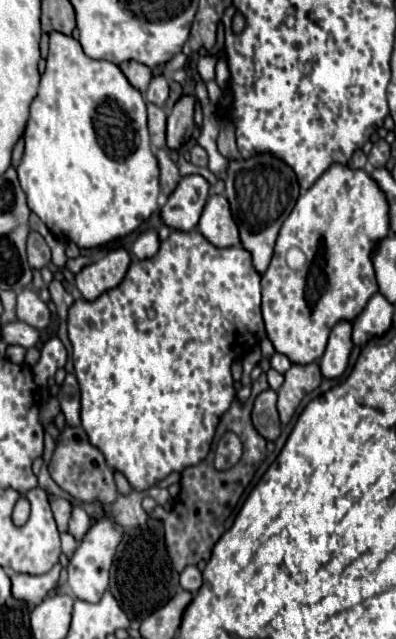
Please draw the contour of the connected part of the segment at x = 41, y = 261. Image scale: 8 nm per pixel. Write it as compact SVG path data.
M30 231L30 237L28 237L28 263L34 269L42 269L50 263L50 249L44 237L36 231Z

